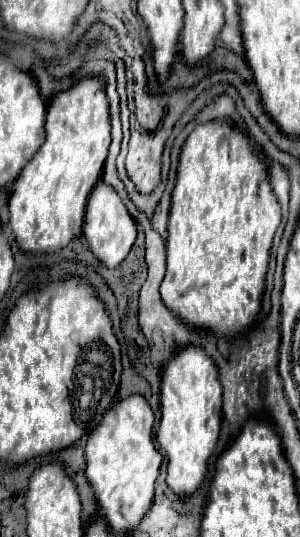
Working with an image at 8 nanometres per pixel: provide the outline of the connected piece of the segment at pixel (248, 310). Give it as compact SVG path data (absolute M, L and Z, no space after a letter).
M214 119L206 125L196 125L186 137L180 159L176 185L172 191L168 239L166 239L166 277L160 285L160 295L170 311L194 327L204 327L218 337L220 351L228 351L226 337L232 337L250 327L260 311L264 277L268 269L268 251L274 233L280 225L280 205L272 193L270 173L254 153L246 131L232 123Z

